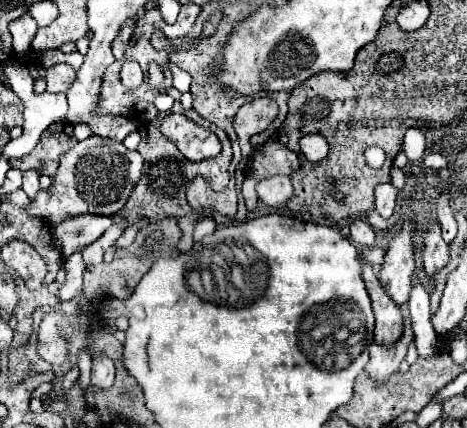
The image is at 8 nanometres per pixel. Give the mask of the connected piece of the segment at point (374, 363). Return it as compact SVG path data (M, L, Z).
M403 305L401 313L403 313L403 325L405 325L401 339L391 347L377 345L377 343L371 343L371 347L369 347L371 359L369 359L369 363L365 367L365 371L375 381L385 381L391 373L397 371L399 363L407 355L407 345L413 341L413 331L411 331L411 325L409 325L409 309L405 309L405 305Z

